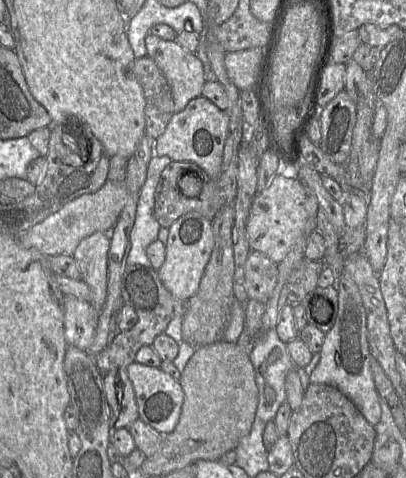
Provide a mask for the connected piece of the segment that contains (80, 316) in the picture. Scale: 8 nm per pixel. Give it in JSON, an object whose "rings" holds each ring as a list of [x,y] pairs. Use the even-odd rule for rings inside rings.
{"rings":[[[64,295],[64,334],[68,345],[86,350],[92,343],[99,313],[73,295]]]}

